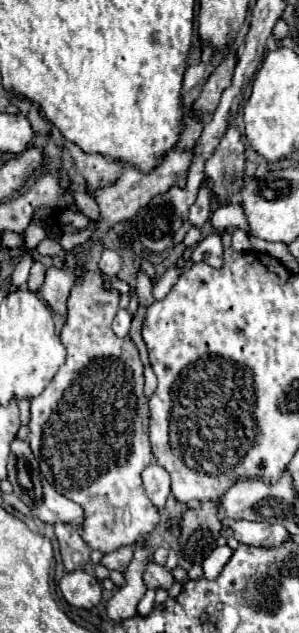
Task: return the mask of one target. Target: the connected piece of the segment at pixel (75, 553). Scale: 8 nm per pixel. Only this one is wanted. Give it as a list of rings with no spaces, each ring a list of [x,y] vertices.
[[[56,524],[56,538],[60,542],[60,554],[68,572],[82,570],[90,562],[90,548],[84,544],[80,530],[72,524]]]

